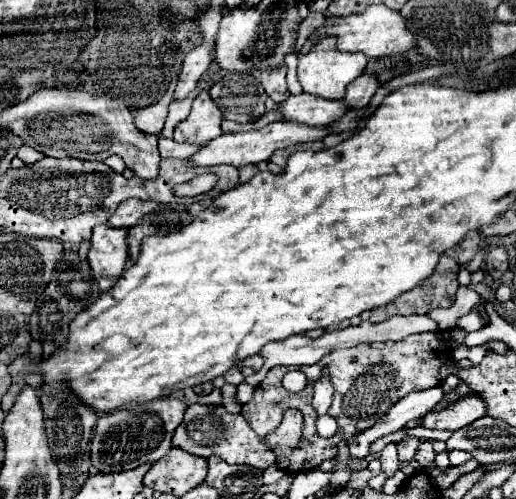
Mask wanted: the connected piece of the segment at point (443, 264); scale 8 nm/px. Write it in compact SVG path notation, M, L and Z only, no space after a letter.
M443 255L431 279L425 279L419 287L413 287L411 291L399 295L395 303L371 309L371 315L387 315L389 319L391 315L423 315L433 307L451 307L459 287L457 273L459 265L451 257Z

